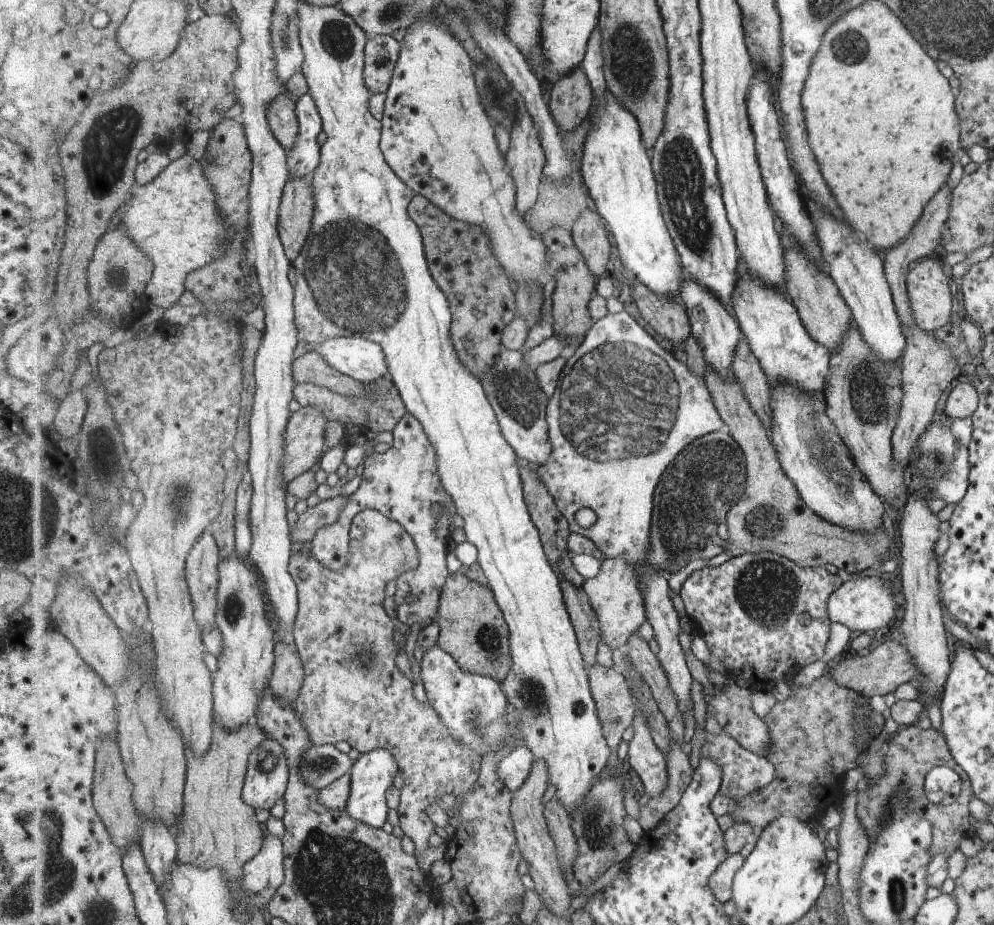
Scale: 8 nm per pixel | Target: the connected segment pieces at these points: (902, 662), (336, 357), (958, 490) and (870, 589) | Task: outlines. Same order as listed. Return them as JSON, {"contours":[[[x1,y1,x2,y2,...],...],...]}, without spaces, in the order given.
{"contours":[[[890,638,879,644,868,655,858,656,853,653,850,658,828,666,826,672,841,686,852,688,869,698,875,696,875,694,886,695,903,683,915,682,920,674,905,642,898,642]],[[363,336,341,337,325,340,315,350,321,353,327,362,342,373,359,379,364,383,377,383,380,379,389,377,390,360,383,345]],[[941,419,941,424,928,427,920,434,916,442,917,448,913,448,910,460,917,468,916,482,921,487,933,487,935,496,943,498,947,504,958,503,964,497,968,488,968,470,971,468,968,462,968,450,955,444,953,436,949,434,948,424,945,419]],[[877,576,844,582,844,585,828,600,829,618,833,622,847,625,854,635,874,632,875,628,887,628,892,621,893,612,896,612,895,607,900,604,898,597,891,593,889,585,891,586,887,580]]]}

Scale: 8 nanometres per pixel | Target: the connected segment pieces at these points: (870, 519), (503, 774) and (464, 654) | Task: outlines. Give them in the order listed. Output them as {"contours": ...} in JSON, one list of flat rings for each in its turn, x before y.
{"contours":[[[777,385,772,389,772,443,776,446,781,466,796,484,797,490,809,508,821,518,833,524,854,530,855,532,875,532,879,527,883,504,869,479,856,465,852,451,849,450,844,438,840,435,836,423,828,416,825,398,810,397,797,386,783,389]],[[521,745,506,756,504,765,498,770,498,775,515,793,528,780,534,761,534,752,527,745]],[[461,572,457,575,450,574,441,595,438,624,441,628,438,644,458,660,460,667,465,672,484,675,500,681,508,677,513,666,510,628,495,593,484,581,473,580]]]}

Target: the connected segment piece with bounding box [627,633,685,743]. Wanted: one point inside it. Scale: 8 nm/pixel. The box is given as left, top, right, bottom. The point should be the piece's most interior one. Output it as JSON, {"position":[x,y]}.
{"position":[647,663]}

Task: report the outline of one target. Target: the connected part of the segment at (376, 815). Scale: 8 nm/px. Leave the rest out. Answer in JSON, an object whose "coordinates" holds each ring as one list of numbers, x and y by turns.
{"coordinates":[[375,749,371,753,365,753,355,761,350,772,352,776,352,792,345,808,353,820,378,829,383,828,383,824,387,822,387,816,389,816,387,790,389,790,389,786,393,786,393,780,395,780,399,770,398,760,387,749]]}

